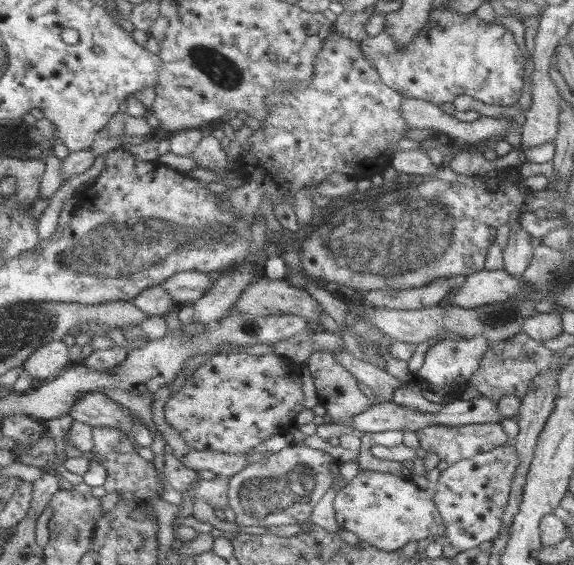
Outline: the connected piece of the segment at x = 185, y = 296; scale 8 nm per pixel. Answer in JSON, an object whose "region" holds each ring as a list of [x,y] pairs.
{"region":[[[182,272],[161,283],[161,286],[173,297],[176,304],[195,303],[216,281],[210,273]]]}

